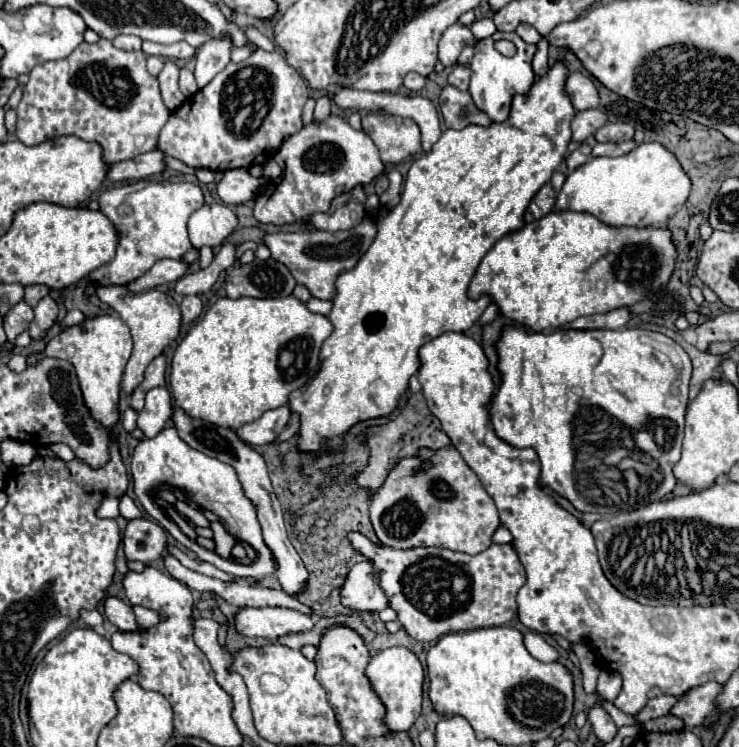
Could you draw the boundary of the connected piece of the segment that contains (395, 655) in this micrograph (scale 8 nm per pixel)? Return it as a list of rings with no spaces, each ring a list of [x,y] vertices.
[[[390,647],[374,655],[366,667],[366,675],[386,705],[386,719],[384,723],[392,731],[408,731],[416,717],[420,715],[422,707],[422,685],[424,685],[424,667],[418,657],[406,647]]]

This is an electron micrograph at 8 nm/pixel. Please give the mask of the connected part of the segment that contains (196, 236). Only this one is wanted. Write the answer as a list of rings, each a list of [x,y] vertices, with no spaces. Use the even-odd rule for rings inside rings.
[[[204,205],[188,219],[188,235],[193,247],[218,247],[236,227],[236,215],[226,205]]]

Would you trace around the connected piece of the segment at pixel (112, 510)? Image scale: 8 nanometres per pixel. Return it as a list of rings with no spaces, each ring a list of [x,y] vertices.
[[[110,497],[104,499],[100,509],[98,509],[98,517],[118,517],[118,505],[120,505],[120,497]]]

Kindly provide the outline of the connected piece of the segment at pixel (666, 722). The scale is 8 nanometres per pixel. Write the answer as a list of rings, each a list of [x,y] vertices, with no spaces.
[[[664,715],[658,719],[652,719],[644,725],[646,731],[682,731],[684,729],[684,721],[676,715]]]

